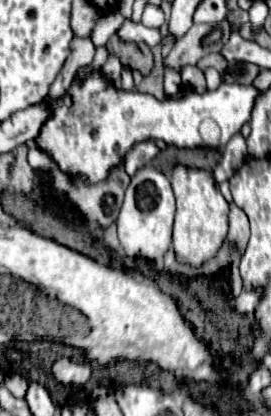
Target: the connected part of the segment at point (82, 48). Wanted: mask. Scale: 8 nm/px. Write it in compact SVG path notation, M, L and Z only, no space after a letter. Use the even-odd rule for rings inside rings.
M73 37L73 41L71 41L71 53L69 53L69 57L67 57L61 73L57 75L55 83L51 85L49 95L51 97L61 97L67 91L67 87L71 85L77 69L89 65L93 61L93 57L95 57L95 45L93 45L91 37Z

